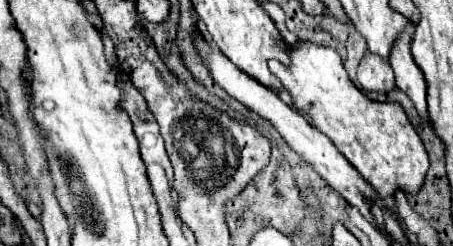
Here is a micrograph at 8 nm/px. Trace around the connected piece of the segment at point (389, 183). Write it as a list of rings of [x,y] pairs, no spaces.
[[[300,43],[298,47],[290,47],[290,67],[284,67],[278,61],[272,61],[270,71],[282,81],[282,85],[292,95],[292,105],[298,107],[302,113],[306,113],[314,125],[332,139],[332,143],[338,147],[338,151],[358,169],[358,173],[372,185],[372,189],[382,197],[390,199],[400,189],[404,193],[416,193],[424,185],[424,175],[430,167],[428,153],[424,149],[424,143],[412,123],[408,121],[404,109],[400,103],[378,103],[368,99],[348,77],[340,55],[334,49],[314,45],[314,43]]]

